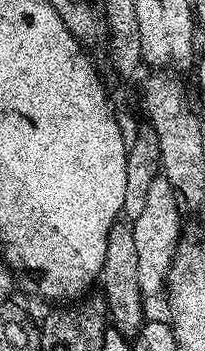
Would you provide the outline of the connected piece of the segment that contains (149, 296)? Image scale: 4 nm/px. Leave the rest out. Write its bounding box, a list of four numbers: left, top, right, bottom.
[131,177,182,323]

